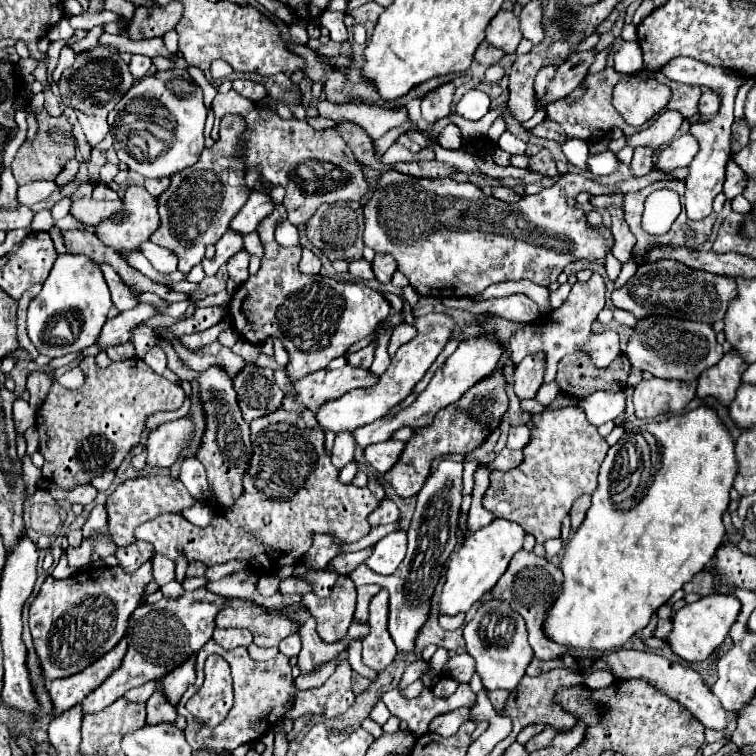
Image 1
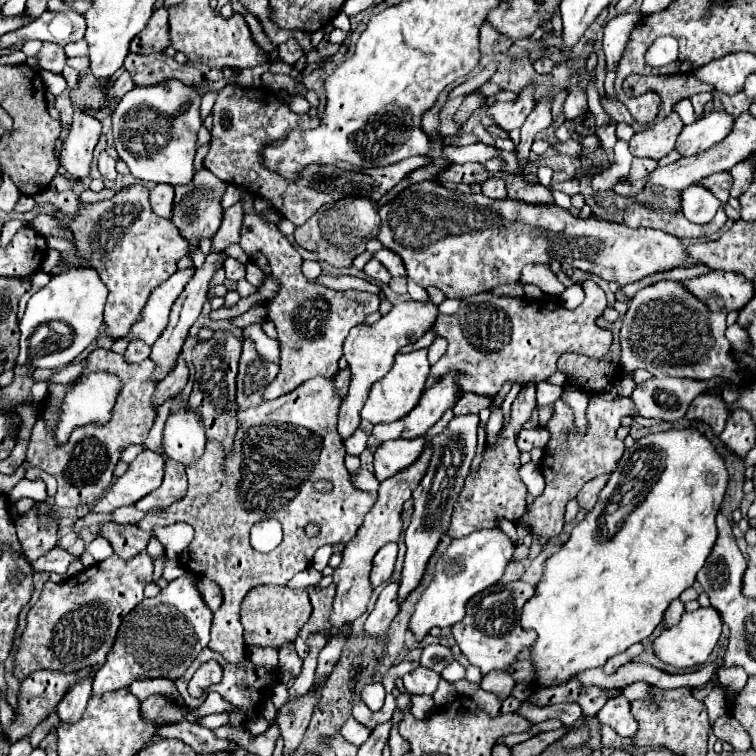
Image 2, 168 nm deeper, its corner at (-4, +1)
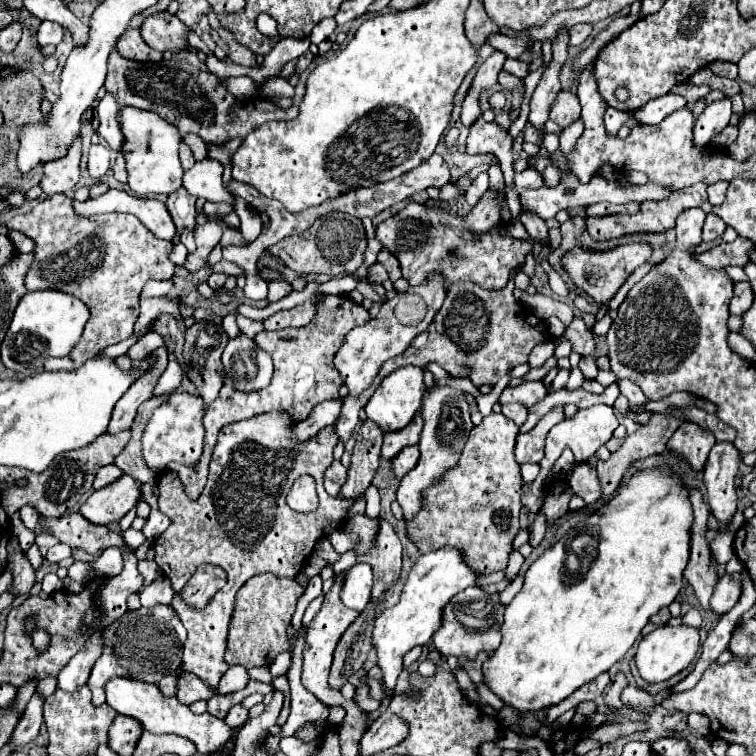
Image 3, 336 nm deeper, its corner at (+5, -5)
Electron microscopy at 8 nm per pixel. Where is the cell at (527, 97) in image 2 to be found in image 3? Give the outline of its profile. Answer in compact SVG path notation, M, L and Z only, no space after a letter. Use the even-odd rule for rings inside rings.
M477 118L471 124L471 132L467 136L467 154L495 154L501 162L505 184L513 188L513 176L515 170L511 166L511 136L507 130L501 130L493 122L485 122L483 118Z

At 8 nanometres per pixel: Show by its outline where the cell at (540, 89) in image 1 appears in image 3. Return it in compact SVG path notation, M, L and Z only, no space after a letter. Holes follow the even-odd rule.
M509 58L503 68L505 68L509 74L517 76L517 78L525 78L525 76L529 74L529 64L527 64L527 62L521 62L521 60L513 60L513 58Z

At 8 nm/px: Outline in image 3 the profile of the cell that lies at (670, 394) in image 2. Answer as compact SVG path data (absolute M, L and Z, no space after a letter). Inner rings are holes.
M617 380L619 392L631 402L631 404L645 404L647 398L643 398L643 392L639 390L639 386L635 386L631 380Z

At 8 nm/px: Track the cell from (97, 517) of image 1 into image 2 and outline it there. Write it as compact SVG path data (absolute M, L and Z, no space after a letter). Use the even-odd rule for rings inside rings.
M118 508L118 510L114 510L114 512L110 512L110 520L112 522L116 522L116 524L136 524L140 518L144 516L144 512L138 512L138 510L134 510L134 508Z

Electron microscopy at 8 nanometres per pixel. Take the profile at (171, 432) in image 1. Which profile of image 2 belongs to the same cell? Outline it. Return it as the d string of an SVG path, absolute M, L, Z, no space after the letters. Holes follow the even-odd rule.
M144 450L136 456L124 476L120 476L94 504L96 514L110 514L114 508L132 506L162 484L166 460L158 452Z

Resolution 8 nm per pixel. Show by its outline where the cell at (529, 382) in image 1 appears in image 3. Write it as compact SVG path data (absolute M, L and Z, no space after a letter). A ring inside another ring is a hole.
M491 414L483 418L479 426L473 426L463 446L461 458L455 468L449 468L435 484L423 490L423 504L413 520L405 520L405 532L417 546L421 554L439 550L443 546L453 546L461 552L465 564L479 576L487 576L497 570L505 570L507 558L513 550L513 538L519 532L519 510L521 510L521 472L515 462L513 448L519 428L503 414Z

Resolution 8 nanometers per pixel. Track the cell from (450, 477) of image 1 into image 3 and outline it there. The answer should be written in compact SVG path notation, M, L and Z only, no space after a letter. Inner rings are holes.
M437 384L429 390L429 396L423 400L423 430L421 430L421 438L419 438L419 450L421 450L421 458L415 466L415 470L407 472L397 488L397 502L403 508L405 518L413 518L419 512L421 506L421 492L435 482L435 478L439 478L439 474L443 474L443 470L447 470L447 466L455 466L455 462L459 460L459 450L463 450L463 442L467 440L469 430L473 428L471 418L469 418L469 404L463 396L463 392L453 390L451 386L443 386Z

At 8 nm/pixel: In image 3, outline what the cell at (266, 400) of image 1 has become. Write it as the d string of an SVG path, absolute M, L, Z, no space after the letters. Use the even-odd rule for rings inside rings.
M239 334L227 342L223 366L225 374L235 382L235 388L243 392L261 390L269 384L273 374L273 362L269 354L245 334Z

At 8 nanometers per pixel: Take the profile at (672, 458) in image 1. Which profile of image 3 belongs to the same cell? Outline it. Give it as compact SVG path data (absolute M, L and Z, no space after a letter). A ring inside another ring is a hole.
M657 468L657 470L643 470L643 472L635 472L633 478L619 490L619 494L605 506L601 506L593 516L589 516L585 522L581 522L585 528L591 526L591 530L595 530L597 536L597 554L595 558L587 560L579 560L579 556L575 556L575 560L571 560L571 552L569 552L569 540L573 534L567 534L565 538L561 538L557 544L553 544L551 548L547 548L527 570L525 574L525 582L521 592L505 606L505 614L503 614L503 624L501 624L501 646L483 662L483 678L485 678L485 686L497 694L507 706L511 706L517 712L535 712L541 708L549 708L559 704L561 700L565 700L569 694L573 694L577 688L581 688L583 684L591 682L593 678L597 678L601 672L607 672L615 662L619 662L627 650L635 644L637 636L641 634L643 626L649 622L649 618L653 614L657 614L663 606L669 606L675 596L681 590L681 580L683 580L683 570L687 566L687 558L689 558L689 532L691 532L691 522L693 522L693 510L691 510L691 502L687 498L687 490L683 488L683 482L671 474L671 470L667 468Z

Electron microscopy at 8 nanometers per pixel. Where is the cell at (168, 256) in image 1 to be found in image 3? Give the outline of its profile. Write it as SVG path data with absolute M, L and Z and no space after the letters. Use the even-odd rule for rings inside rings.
M221 260L221 262L217 262L215 266L213 266L213 270L215 272L223 272L223 274L227 274L227 276L243 276L245 272L243 272L243 268L239 268L239 266L235 266L235 264L231 264L231 262L227 262L227 260Z

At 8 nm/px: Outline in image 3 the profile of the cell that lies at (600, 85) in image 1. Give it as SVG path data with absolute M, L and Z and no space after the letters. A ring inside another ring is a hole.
M681 82L679 86L673 86L673 94L679 94L679 96L685 96L691 104L705 98L709 94L709 86L695 86L693 82Z

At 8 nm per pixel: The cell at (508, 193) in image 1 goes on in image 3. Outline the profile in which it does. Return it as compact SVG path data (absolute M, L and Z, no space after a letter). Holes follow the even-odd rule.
M481 172L465 192L465 200L469 202L469 206L475 206L479 202L479 198L487 192L487 188L489 188L489 176L487 176L487 172Z

